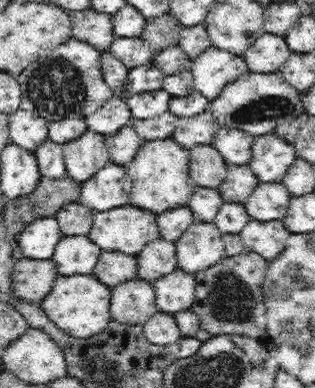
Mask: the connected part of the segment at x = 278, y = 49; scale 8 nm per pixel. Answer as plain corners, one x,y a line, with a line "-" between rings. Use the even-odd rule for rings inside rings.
266,32
259,36
243,53
250,72
271,74
280,71
282,64
289,58
289,51
285,37

